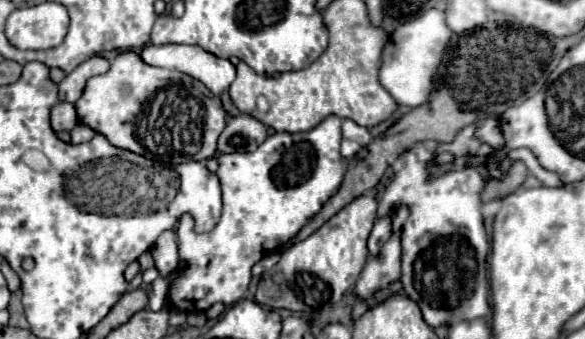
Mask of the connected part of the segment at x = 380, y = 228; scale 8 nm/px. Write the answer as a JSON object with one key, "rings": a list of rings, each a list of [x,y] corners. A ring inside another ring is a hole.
{"rings":[[[395,211],[389,213],[389,215],[385,215],[385,217],[379,217],[379,219],[375,221],[375,227],[373,227],[371,237],[369,237],[369,253],[377,255],[379,249],[381,249],[381,245],[391,237],[393,215],[395,215]]]}

